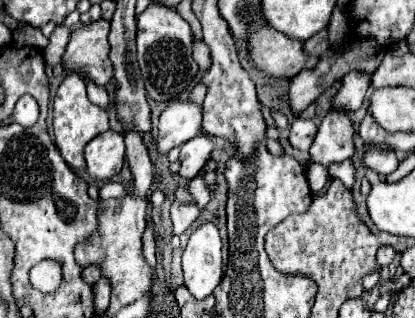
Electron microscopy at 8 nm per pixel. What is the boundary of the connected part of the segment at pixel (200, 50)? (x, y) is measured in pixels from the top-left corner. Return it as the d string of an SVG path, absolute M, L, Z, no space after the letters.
M194 38L194 60L198 62L200 70L208 70L210 66L210 48L202 42Z

